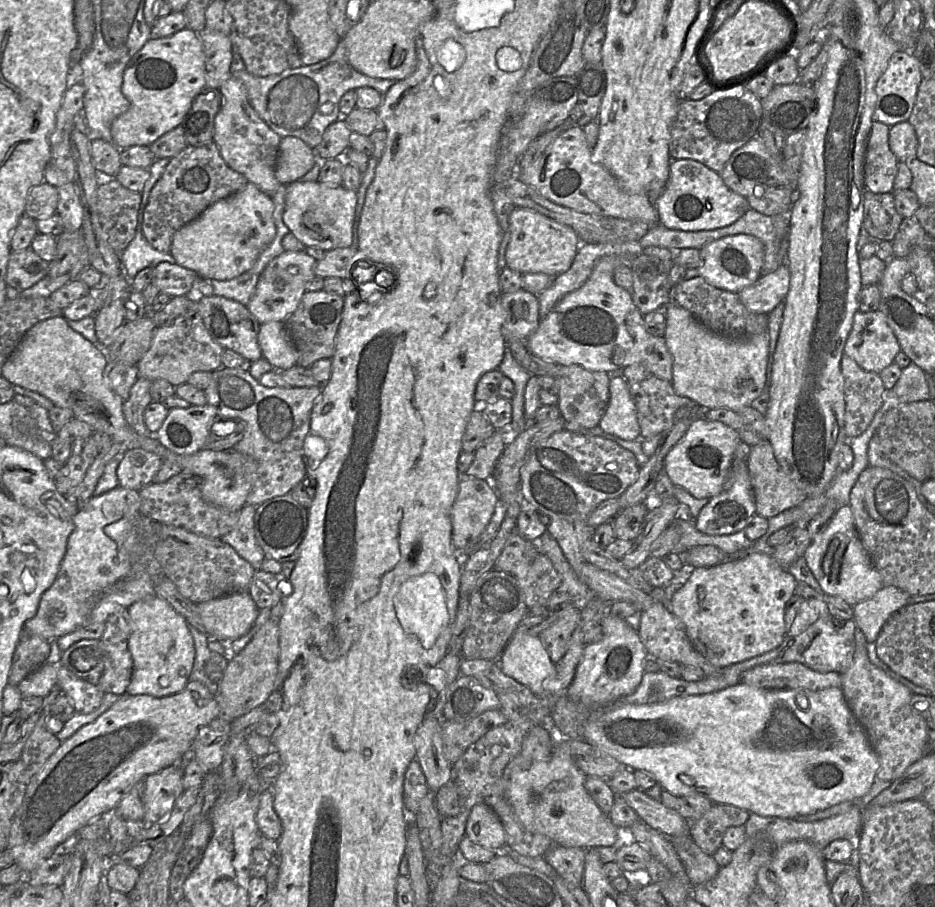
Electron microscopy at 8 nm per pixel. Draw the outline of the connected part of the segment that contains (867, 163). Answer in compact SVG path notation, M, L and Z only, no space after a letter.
M873 121L864 160L864 185L873 193L894 191L898 159L889 146L890 126Z

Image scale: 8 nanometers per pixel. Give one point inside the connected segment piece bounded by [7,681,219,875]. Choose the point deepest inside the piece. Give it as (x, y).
(86, 778)

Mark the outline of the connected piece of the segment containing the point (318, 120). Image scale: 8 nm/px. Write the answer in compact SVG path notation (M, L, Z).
M341 39L333 54L316 64L302 65L272 76L257 77L247 72L244 65L234 65L233 60L232 76L244 83L250 105L272 131L281 138L299 138L312 149L320 144L327 127L340 118L339 102L347 91L370 87L384 96L397 82L373 78L355 70L348 62Z

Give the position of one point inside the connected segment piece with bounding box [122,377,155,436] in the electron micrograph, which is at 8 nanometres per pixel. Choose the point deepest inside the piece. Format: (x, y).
(134, 406)

